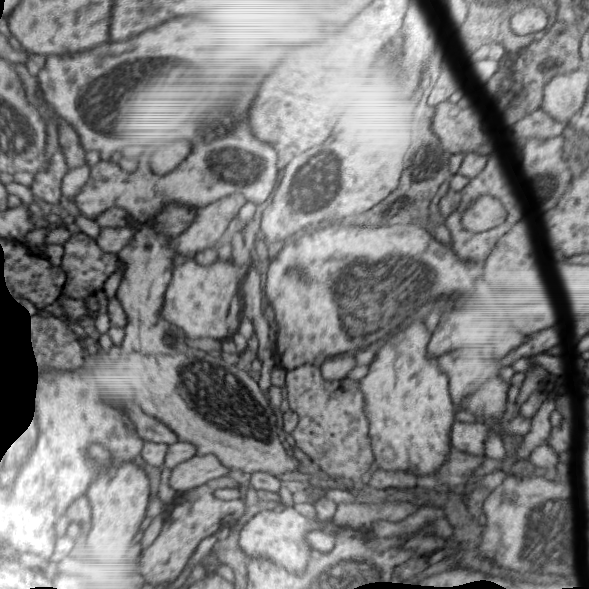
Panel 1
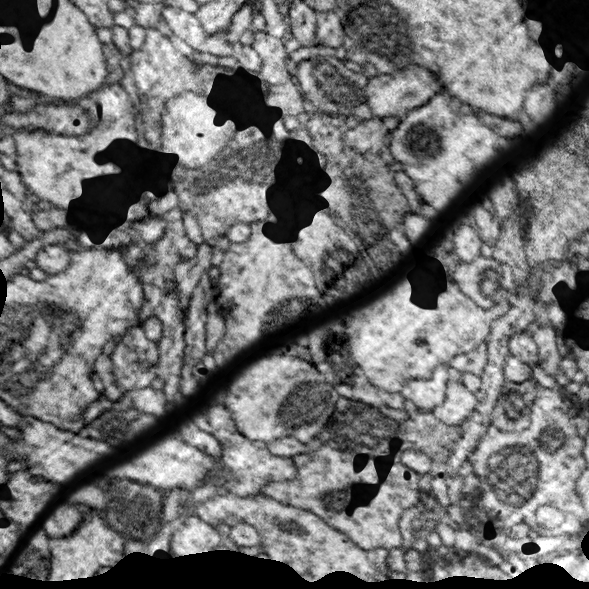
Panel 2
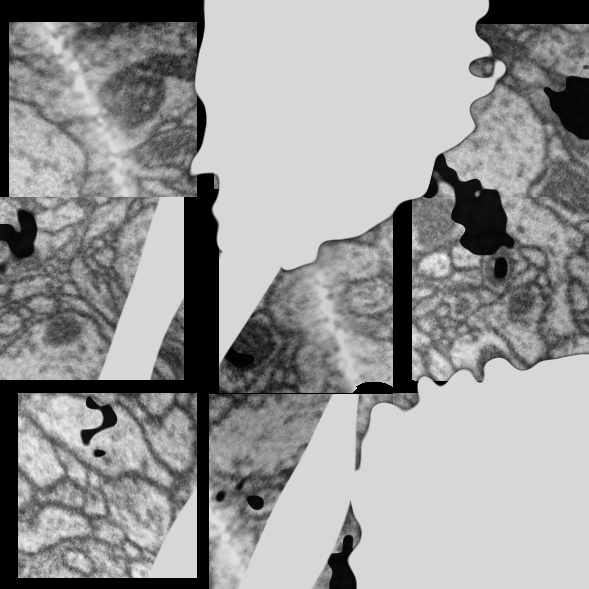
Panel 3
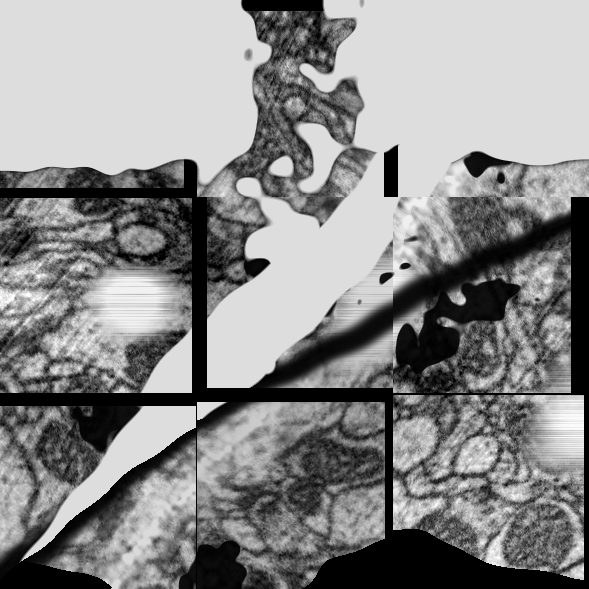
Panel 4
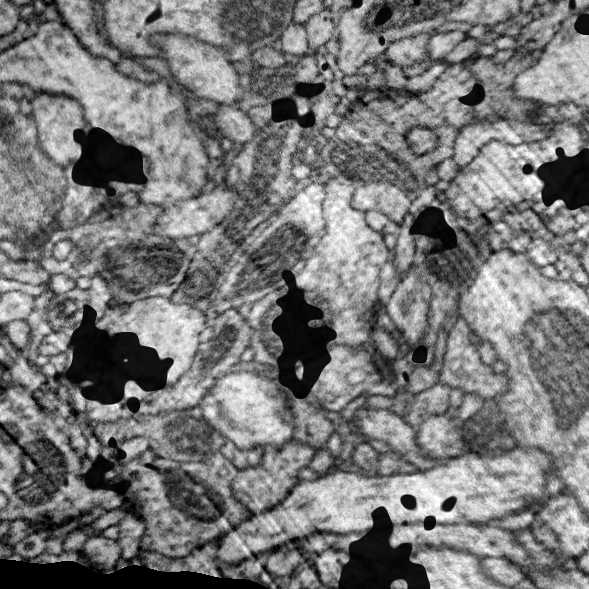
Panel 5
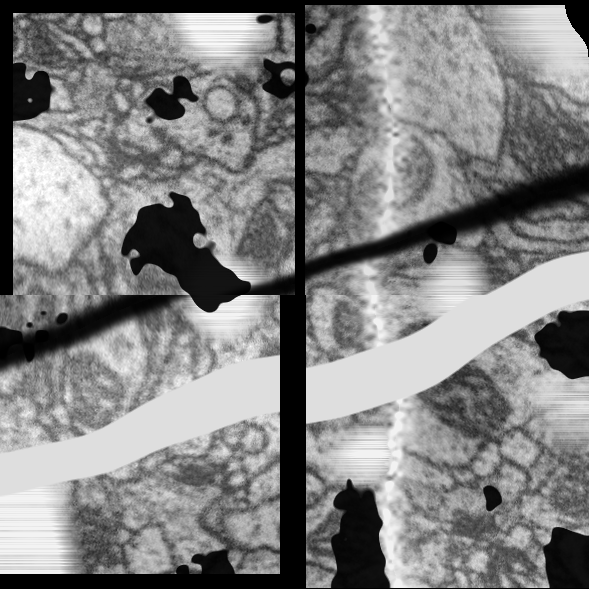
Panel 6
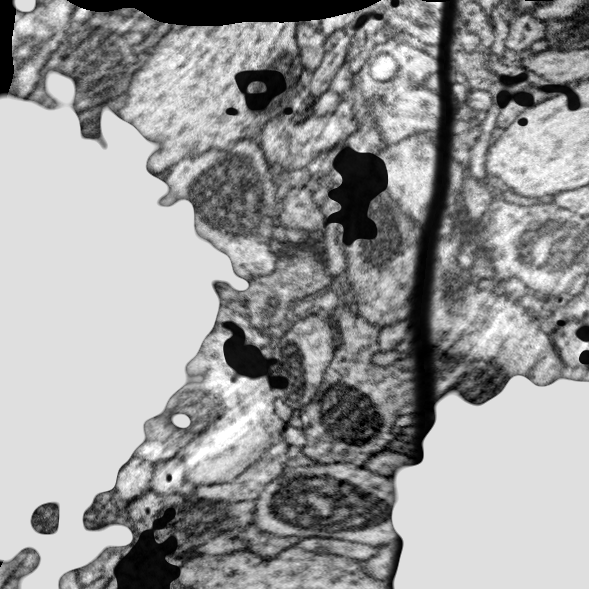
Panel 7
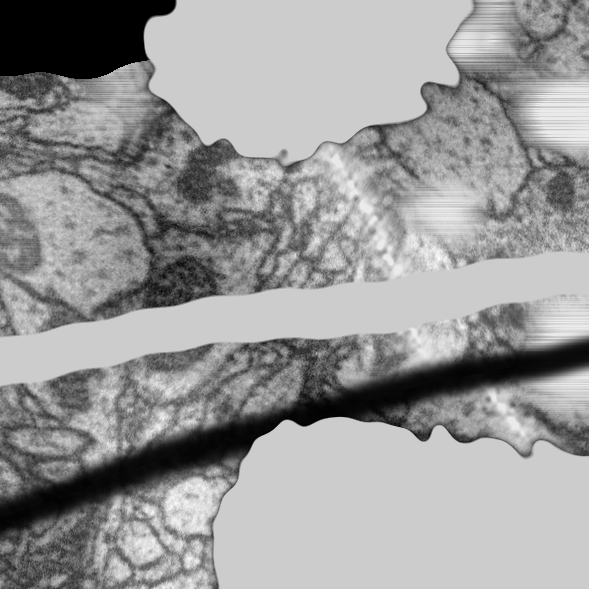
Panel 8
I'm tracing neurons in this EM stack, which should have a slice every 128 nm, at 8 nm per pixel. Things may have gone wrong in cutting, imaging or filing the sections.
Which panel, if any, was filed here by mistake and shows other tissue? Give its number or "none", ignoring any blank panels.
1

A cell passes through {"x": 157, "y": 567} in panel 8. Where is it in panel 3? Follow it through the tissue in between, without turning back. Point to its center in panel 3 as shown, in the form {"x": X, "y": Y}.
{"x": 71, "y": 495}

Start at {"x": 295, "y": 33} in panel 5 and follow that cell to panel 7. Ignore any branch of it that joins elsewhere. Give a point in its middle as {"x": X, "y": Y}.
{"x": 311, "y": 47}

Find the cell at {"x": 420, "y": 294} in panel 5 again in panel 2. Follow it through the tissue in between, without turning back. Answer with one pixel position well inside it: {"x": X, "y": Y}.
{"x": 188, "y": 276}

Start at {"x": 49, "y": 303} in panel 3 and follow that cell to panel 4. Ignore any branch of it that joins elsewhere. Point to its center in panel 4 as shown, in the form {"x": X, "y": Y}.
{"x": 294, "y": 107}

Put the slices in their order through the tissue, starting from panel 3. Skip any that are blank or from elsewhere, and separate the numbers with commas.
3, 8, 4, 6, 7, 2, 5

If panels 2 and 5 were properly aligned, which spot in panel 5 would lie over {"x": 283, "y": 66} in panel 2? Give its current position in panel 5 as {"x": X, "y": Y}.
{"x": 327, "y": 75}

